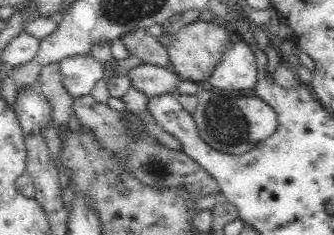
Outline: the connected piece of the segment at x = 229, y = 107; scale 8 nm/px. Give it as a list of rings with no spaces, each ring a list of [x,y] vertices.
[[[200,88],[198,104],[193,113],[198,135],[211,148],[228,154],[244,154],[277,130],[277,112],[255,92],[227,93],[225,90]]]

